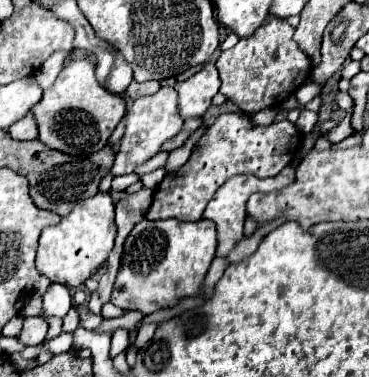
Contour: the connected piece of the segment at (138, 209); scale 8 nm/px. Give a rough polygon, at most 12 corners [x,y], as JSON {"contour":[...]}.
{"contour":[[151,190],[131,194],[117,204],[117,240],[123,246],[137,218],[151,202]]}

